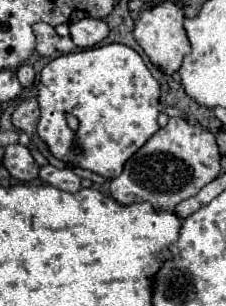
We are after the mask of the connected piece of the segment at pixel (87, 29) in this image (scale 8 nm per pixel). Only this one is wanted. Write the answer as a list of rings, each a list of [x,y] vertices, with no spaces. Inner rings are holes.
[[[81,19],[81,21],[71,23],[69,27],[71,27],[71,39],[81,49],[93,47],[109,35],[109,27],[101,19]]]

